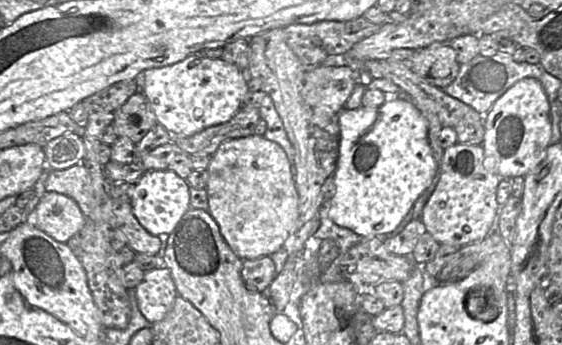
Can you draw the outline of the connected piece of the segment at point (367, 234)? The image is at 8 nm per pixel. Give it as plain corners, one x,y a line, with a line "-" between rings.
406,93
387,94
388,100
379,107
359,107
353,110
341,110
339,112
340,146
337,168
334,173
335,194
328,202
328,217
337,225
348,228
364,238
374,238
394,231
408,212
412,209
418,197
431,185
436,173
436,162
429,145
428,124
422,113
412,103
410,96

